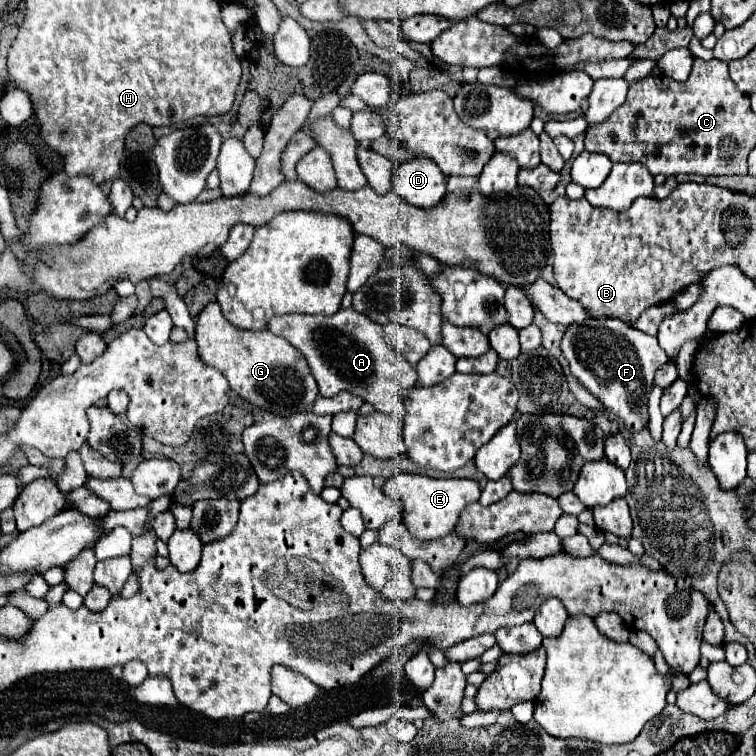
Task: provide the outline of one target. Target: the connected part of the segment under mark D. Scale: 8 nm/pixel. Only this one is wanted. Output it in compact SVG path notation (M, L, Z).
M414 157L396 167L396 193L416 207L434 207L446 195L446 175L428 157Z

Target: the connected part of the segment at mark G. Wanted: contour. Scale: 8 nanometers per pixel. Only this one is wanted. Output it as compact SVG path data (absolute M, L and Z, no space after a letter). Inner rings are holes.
M208 303L196 317L198 355L206 365L218 369L244 401L274 415L296 415L308 411L318 397L318 385L310 373L304 355L284 337L272 331L248 331L234 327L220 311L220 305Z

